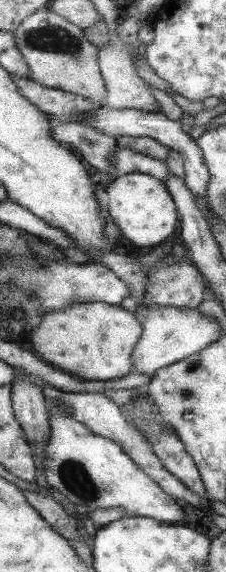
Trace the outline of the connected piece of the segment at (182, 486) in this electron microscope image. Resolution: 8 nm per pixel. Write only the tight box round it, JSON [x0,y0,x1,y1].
[45,385,206,507]

